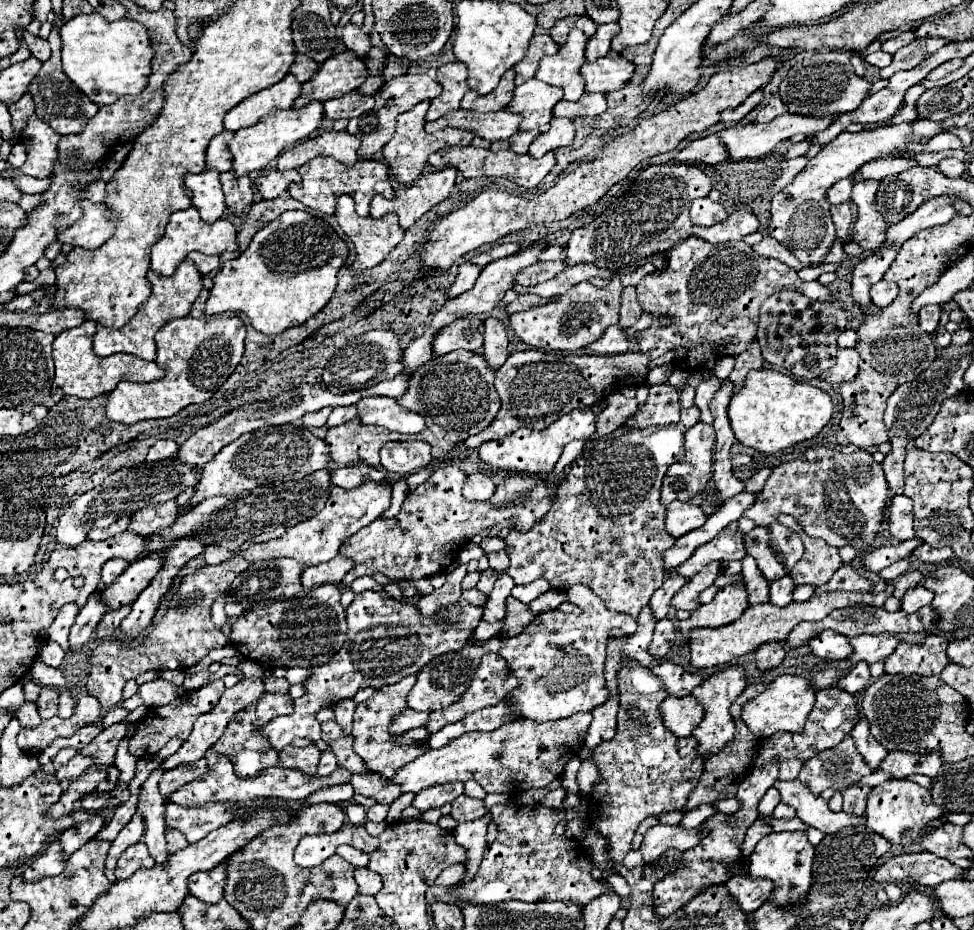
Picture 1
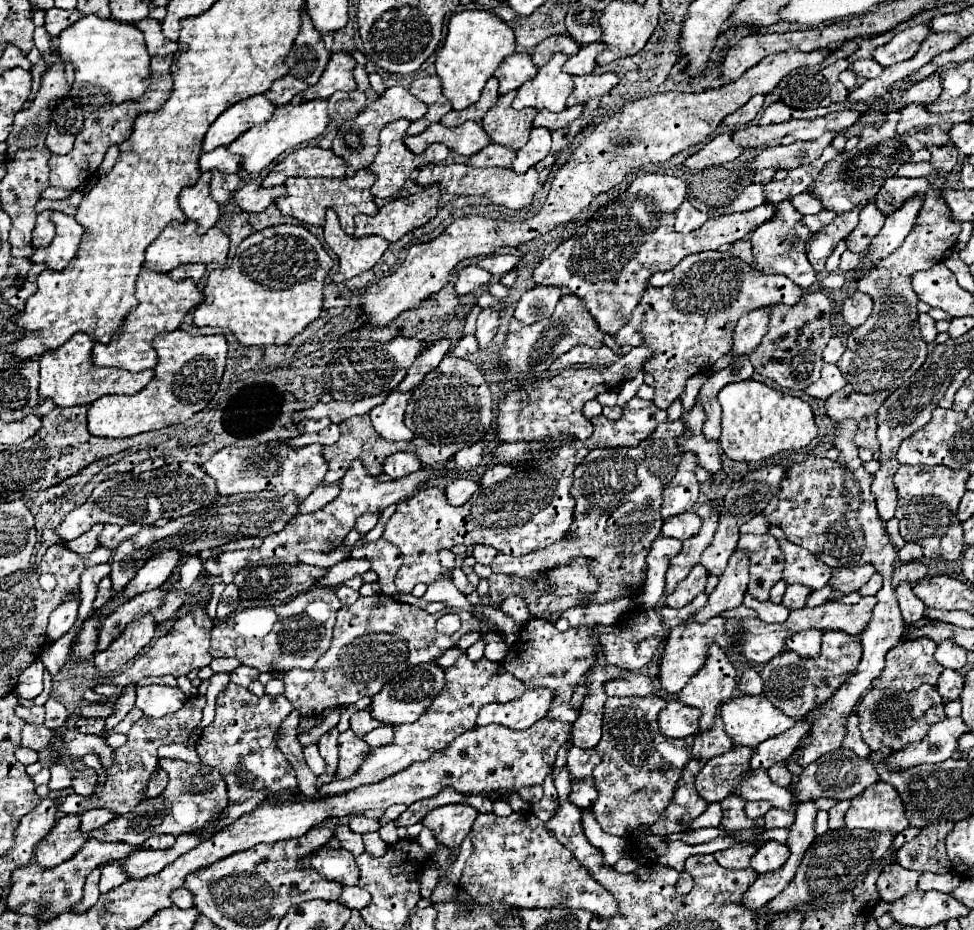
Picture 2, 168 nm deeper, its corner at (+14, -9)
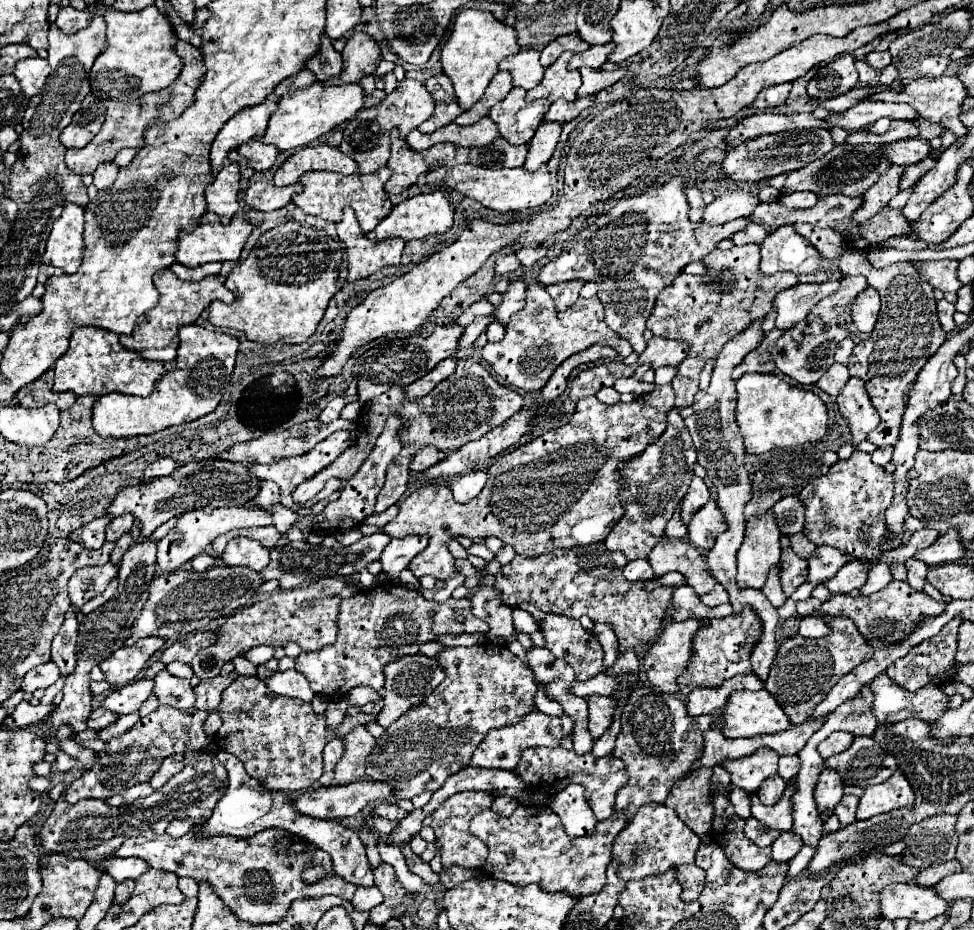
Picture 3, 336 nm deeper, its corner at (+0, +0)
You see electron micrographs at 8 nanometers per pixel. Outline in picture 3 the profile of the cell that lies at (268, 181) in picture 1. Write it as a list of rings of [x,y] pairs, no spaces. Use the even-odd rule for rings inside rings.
[[[256,181],[246,189],[244,201],[256,211],[274,211],[288,205],[292,201],[292,195],[300,191],[302,191],[300,183],[288,185],[288,187],[276,187],[266,181]]]

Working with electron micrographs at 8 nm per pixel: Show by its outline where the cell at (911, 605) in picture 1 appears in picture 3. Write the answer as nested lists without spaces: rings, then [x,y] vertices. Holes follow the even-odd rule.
[[[908,559],[906,563],[906,569],[908,569],[908,579],[906,583],[914,589],[924,589],[924,583],[926,583],[926,573],[928,573],[928,565],[924,561],[918,561],[918,559]]]

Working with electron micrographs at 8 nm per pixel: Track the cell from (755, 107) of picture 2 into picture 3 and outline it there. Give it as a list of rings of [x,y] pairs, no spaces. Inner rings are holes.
[[[782,83],[782,85],[774,85],[774,87],[766,87],[760,91],[760,95],[756,97],[756,101],[752,103],[752,107],[756,111],[768,111],[772,107],[778,107],[786,101],[788,93],[790,93],[790,83]]]

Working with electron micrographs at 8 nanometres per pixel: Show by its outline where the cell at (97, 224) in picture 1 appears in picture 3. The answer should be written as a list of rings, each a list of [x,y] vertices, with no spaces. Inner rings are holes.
[[[66,205],[62,217],[54,223],[46,243],[44,263],[60,267],[72,275],[82,263],[82,231],[84,231],[84,209]]]

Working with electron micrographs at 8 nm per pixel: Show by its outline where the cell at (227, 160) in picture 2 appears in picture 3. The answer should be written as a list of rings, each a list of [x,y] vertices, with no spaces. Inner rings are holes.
[[[250,141],[238,147],[240,155],[244,155],[256,171],[266,171],[274,165],[278,157],[278,149],[274,145],[266,145],[262,141]]]

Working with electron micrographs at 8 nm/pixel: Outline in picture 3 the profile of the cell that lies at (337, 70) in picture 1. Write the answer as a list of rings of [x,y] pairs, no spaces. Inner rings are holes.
[[[354,33],[348,37],[346,47],[342,51],[344,69],[340,73],[342,83],[356,83],[364,75],[372,75],[382,59],[382,51],[378,43],[368,33]]]

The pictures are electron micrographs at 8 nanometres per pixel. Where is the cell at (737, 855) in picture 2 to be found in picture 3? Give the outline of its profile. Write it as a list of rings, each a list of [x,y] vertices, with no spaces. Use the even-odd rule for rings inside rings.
[[[730,789],[712,791],[710,799],[714,805],[712,817],[712,839],[720,843],[728,861],[744,871],[758,871],[772,861],[770,847],[758,847],[744,835],[744,819],[734,813],[734,807],[728,799]]]

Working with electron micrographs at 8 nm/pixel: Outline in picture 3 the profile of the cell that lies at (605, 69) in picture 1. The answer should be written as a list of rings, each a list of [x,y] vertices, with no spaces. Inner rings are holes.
[[[582,67],[580,75],[582,75],[582,89],[578,91],[578,97],[586,97],[586,95],[596,95],[598,91],[614,85],[616,81],[620,81],[626,75],[626,67],[614,69],[614,71],[604,71],[604,69],[590,69],[590,67]]]

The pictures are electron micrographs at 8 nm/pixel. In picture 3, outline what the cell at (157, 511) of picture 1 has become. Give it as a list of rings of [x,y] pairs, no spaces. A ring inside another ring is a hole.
[[[132,515],[114,517],[106,527],[106,541],[118,541],[126,531],[132,529],[132,525],[134,525],[134,517]]]

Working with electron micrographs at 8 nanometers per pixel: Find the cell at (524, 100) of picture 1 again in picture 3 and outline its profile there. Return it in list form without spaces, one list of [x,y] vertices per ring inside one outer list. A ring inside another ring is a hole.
[[[514,87],[494,109],[490,109],[488,115],[498,125],[500,135],[512,145],[528,143],[550,107],[550,101],[536,99],[526,103],[524,97],[526,91]]]

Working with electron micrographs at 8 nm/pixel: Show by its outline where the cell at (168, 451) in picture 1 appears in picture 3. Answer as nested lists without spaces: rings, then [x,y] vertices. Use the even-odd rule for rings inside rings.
[[[164,457],[164,459],[158,459],[156,463],[150,463],[146,469],[144,469],[144,479],[142,481],[150,481],[152,477],[164,477],[164,475],[170,475],[172,471],[176,469],[176,463],[170,459],[170,457]]]

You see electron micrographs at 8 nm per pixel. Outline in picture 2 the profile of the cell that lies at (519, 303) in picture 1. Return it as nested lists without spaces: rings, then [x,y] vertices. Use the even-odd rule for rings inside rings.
[[[536,286],[528,290],[516,306],[514,318],[524,324],[534,324],[538,320],[550,318],[558,298],[562,296],[560,288],[554,286]]]

